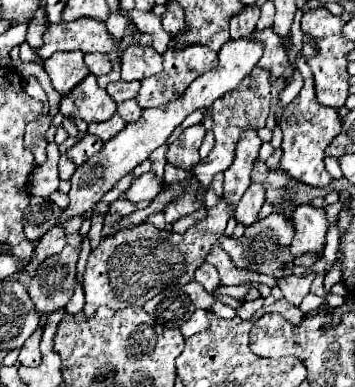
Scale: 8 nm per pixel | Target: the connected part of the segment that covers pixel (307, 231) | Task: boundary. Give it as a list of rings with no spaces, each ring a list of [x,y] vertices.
[[[310,204],[296,206],[288,216],[294,224],[294,240],[292,240],[292,256],[302,252],[316,254],[324,246],[324,236],[328,230],[328,220],[322,208],[314,208]]]

